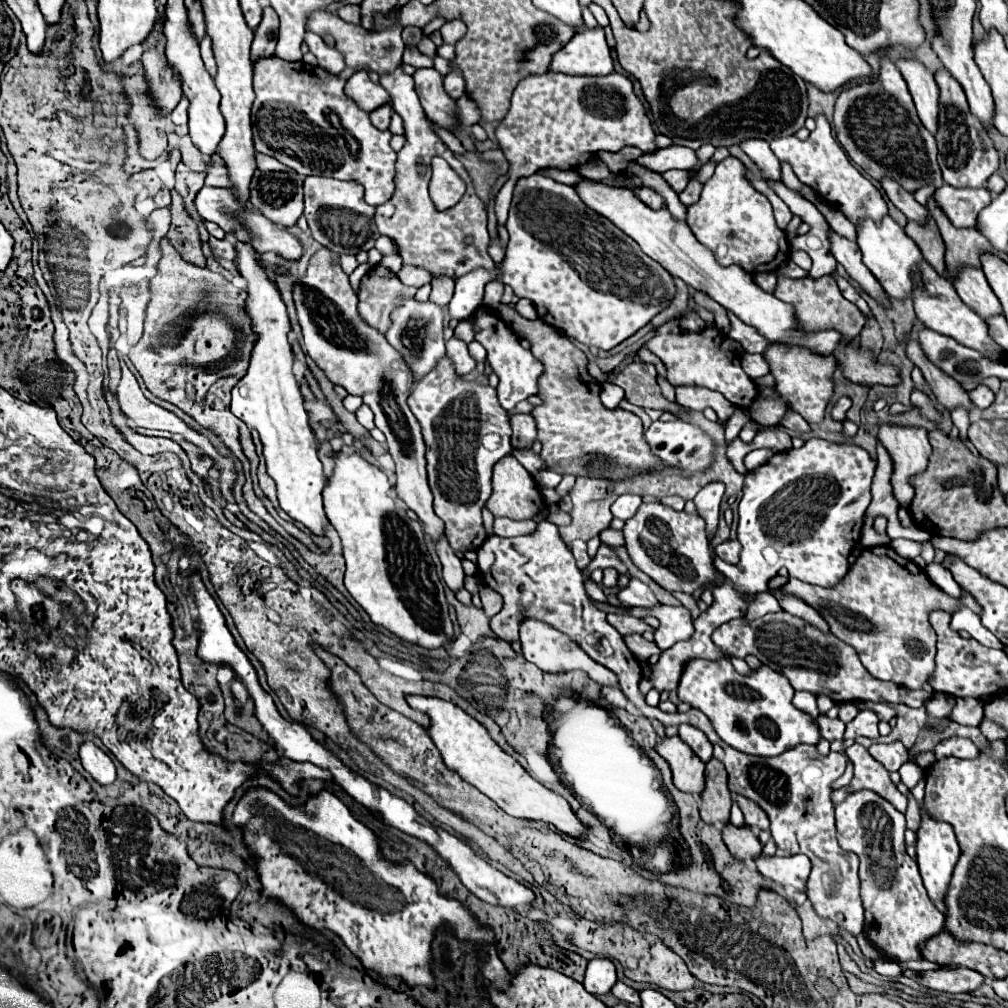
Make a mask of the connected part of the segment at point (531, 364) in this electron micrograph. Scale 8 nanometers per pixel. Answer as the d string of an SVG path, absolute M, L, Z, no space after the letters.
M480 306L476 308L476 312L468 318L472 328L474 328L474 340L478 340L486 352L488 352L488 364L490 368L494 370L494 374L500 378L498 382L498 400L500 400L500 406L504 410L512 410L520 400L526 400L530 394L536 394L536 380L538 376L544 372L544 366L540 360L536 360L532 356L530 350L522 348L520 344L520 338L512 332L510 326L506 326L500 316L496 316L494 312L490 312L488 308Z

